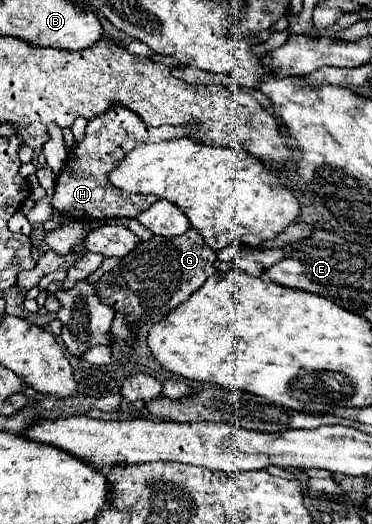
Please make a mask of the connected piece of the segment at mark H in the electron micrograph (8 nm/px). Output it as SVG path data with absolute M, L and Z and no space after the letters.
M113 105L107 111L99 113L97 117L89 119L85 127L85 137L83 141L75 143L71 147L69 159L59 173L55 181L55 193L51 205L57 211L67 211L71 219L107 219L107 217L129 217L135 219L139 213L147 211L157 197L155 195L139 195L139 193L129 193L123 189L117 189L109 181L109 171L113 171L125 155L135 149L137 145L143 143L159 143L159 141L171 141L177 137L191 137L195 135L199 125L161 125L161 127L149 127L137 113L123 105Z

